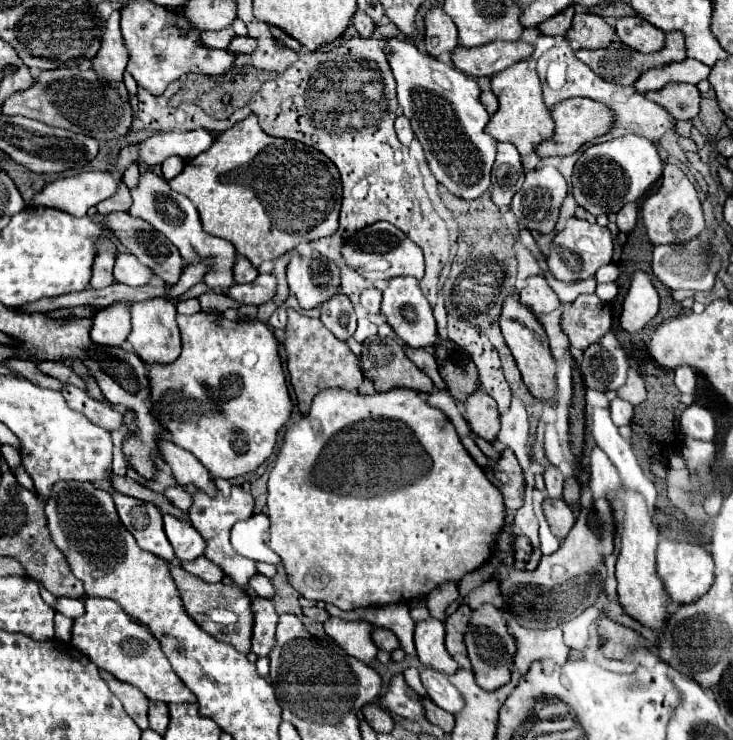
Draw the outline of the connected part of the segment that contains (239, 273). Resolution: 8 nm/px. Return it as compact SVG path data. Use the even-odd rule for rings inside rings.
M243 255L235 257L235 265L233 265L233 279L235 279L235 283L251 283L257 275L259 275L257 269Z

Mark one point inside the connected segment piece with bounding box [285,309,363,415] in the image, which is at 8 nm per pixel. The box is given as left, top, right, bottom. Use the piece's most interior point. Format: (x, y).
(316, 360)

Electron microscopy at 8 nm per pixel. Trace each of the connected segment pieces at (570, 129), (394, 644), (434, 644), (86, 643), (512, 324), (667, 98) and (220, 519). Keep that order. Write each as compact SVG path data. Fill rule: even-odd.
M567 99L567 101L561 101L559 105L555 105L551 109L551 117L553 117L553 123L555 123L555 133L553 133L553 137L549 141L541 141L537 145L537 149L535 149L541 159L555 157L555 155L573 155L583 143L607 133L611 129L611 123L613 123L611 111L603 103L591 101L591 99Z
M373 627L371 637L373 637L375 645L377 645L379 649L383 649L383 651L389 651L389 653L391 653L393 649L397 649L397 647L399 647L399 641L397 641L395 633L393 633L393 631L389 631L389 629L383 629L383 627Z
M433 617L415 625L415 649L423 665L441 673L455 673L457 663L445 649L445 625Z
M101 597L85 599L85 615L75 619L71 645L89 657L101 671L111 673L117 681L137 687L147 699L163 703L195 703L195 695L173 673L169 659L165 657L161 643L151 635L147 627L133 621L115 601Z
M511 293L501 309L501 333L505 337L507 347L511 349L517 367L523 375L523 381L527 385L527 389L541 401L551 401L555 397L555 359L551 357L549 351L549 343L547 343L547 335L543 325L539 325L539 319L535 317L535 313L531 311L531 307L523 305L517 297L517 293Z
M671 83L659 91L659 103L679 121L693 119L699 113L699 89L687 83Z
M233 485L231 487L231 495L223 495L221 491L215 493L215 497L209 497L207 493L203 493L201 489L193 489L193 505L189 509L189 521L191 525L201 533L201 537L205 539L207 543L207 549L205 549L205 557L209 561L213 561L215 565L219 565L223 569L223 573L233 581L233 585L241 587L245 593L249 593L251 599L257 597L257 593L253 591L253 587L249 585L251 577L257 575L257 567L255 567L255 561L239 555L231 543L229 543L229 533L231 533L231 527L237 523L237 521L243 521L247 517L253 515L253 509L255 509L255 499L251 497L249 491L245 491L243 487L239 485Z

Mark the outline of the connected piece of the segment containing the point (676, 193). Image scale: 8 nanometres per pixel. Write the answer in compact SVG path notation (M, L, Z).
M667 163L661 177L661 187L649 195L641 207L641 217L645 225L645 235L651 245L679 245L695 239L705 229L705 219L701 211L701 203L697 197L695 185L689 177L677 167Z

